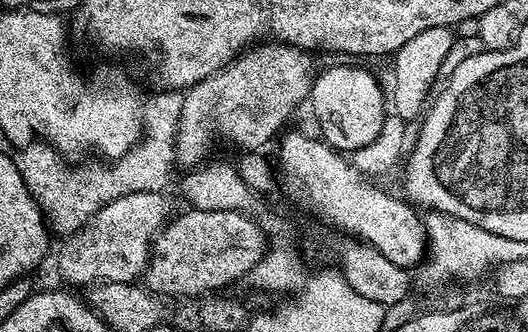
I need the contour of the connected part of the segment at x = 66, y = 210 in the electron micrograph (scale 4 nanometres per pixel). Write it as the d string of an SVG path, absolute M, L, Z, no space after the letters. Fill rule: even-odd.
M159 90L156 93L141 108L143 136L146 139L130 154L107 166L111 168L91 164L88 168L79 168L74 172L66 168L71 166L48 143L44 148L39 148L39 152L28 152L25 147L22 149L27 156L27 179L24 182L27 183L27 189L35 194L35 201L54 235L56 232L59 238L66 238L74 232L80 232L93 218L93 214L101 210L101 206L130 192L153 192L162 185L159 183L166 178L171 164L176 163L175 143L179 123L183 120L184 93L179 90ZM151 155L155 155L155 168L147 168L147 156Z

